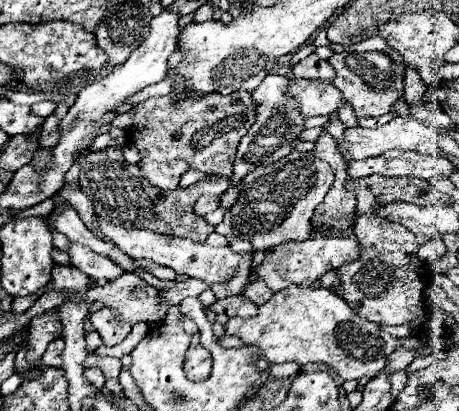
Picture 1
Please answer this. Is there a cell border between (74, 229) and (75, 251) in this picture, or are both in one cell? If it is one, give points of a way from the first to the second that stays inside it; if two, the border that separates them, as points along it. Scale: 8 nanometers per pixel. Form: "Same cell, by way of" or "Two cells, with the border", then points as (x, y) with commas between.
Two cells, with the border (72, 243), (88, 246), (96, 254), (101, 254), (115, 262), (125, 273)

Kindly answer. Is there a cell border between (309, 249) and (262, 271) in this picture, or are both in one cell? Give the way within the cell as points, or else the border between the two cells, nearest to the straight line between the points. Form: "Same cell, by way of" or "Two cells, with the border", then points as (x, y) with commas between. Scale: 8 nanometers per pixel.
Same cell, by way of (286, 261)

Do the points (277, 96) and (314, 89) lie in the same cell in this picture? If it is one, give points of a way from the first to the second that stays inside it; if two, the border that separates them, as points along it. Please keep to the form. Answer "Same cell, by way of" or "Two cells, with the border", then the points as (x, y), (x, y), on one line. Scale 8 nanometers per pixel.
Two cells, with the border (294, 78), (292, 85), (289, 85), (288, 94), (292, 96), (293, 101), (297, 104), (297, 107), (300, 109), (301, 115), (307, 119)

